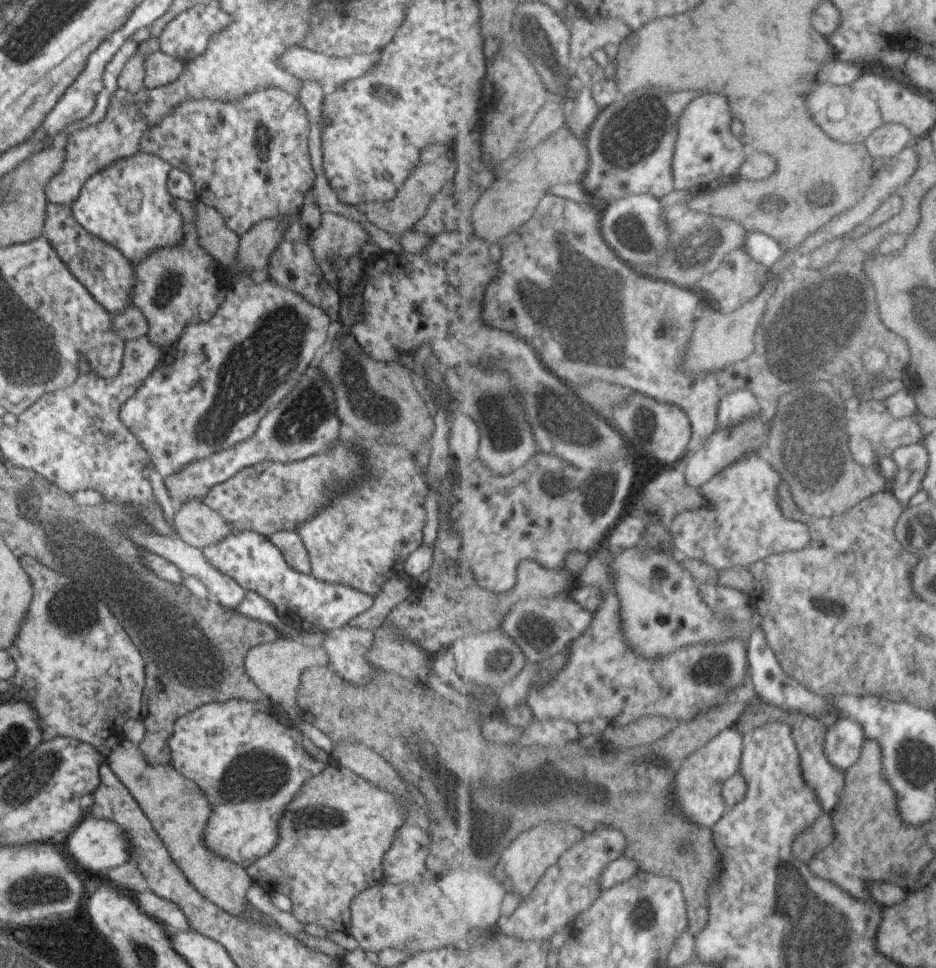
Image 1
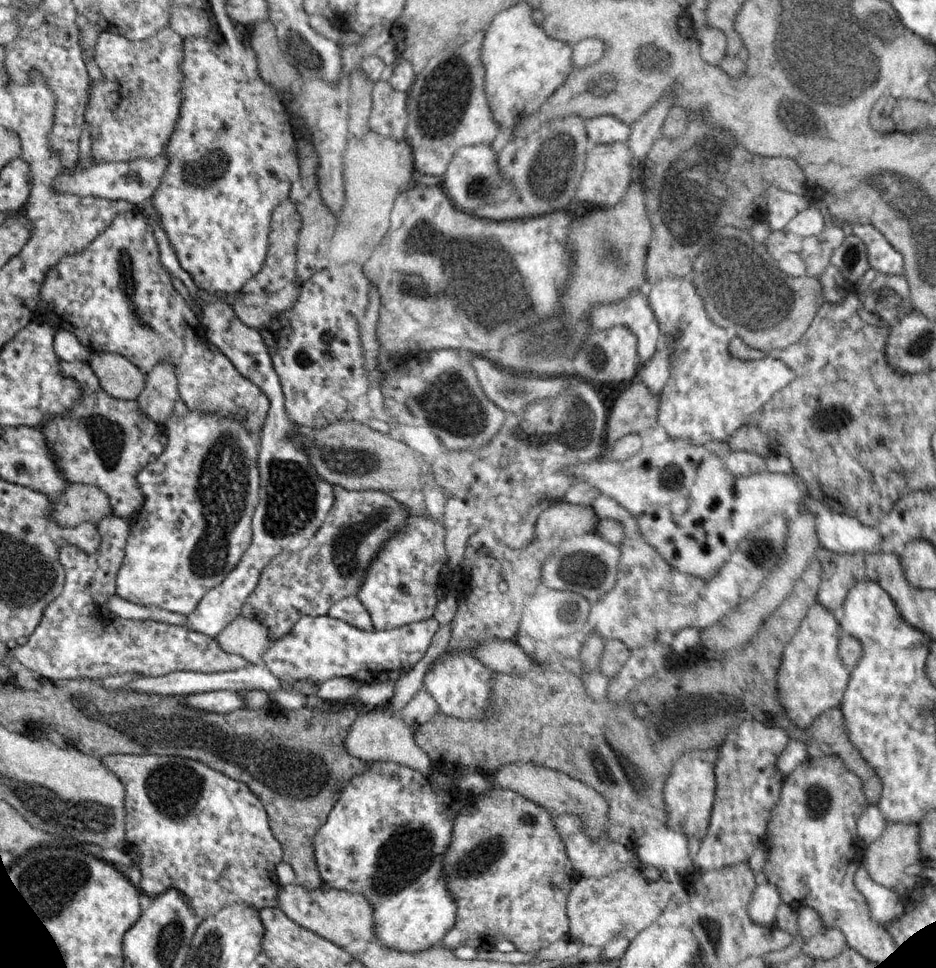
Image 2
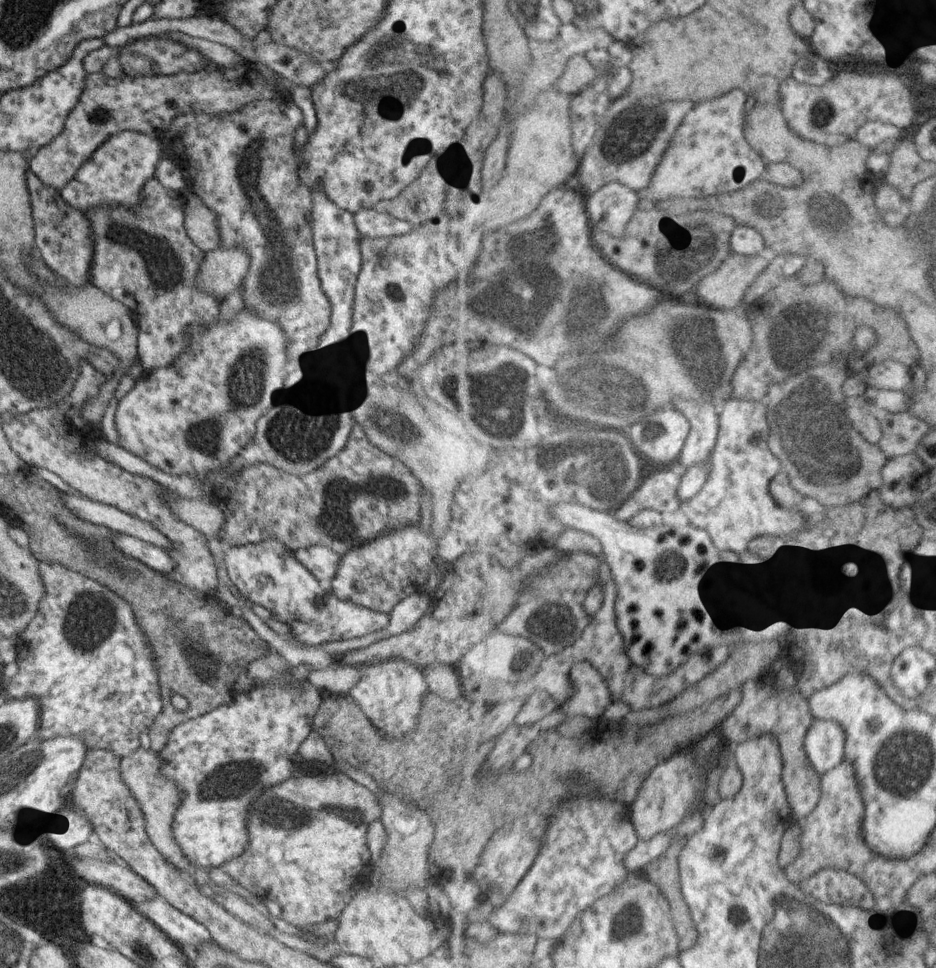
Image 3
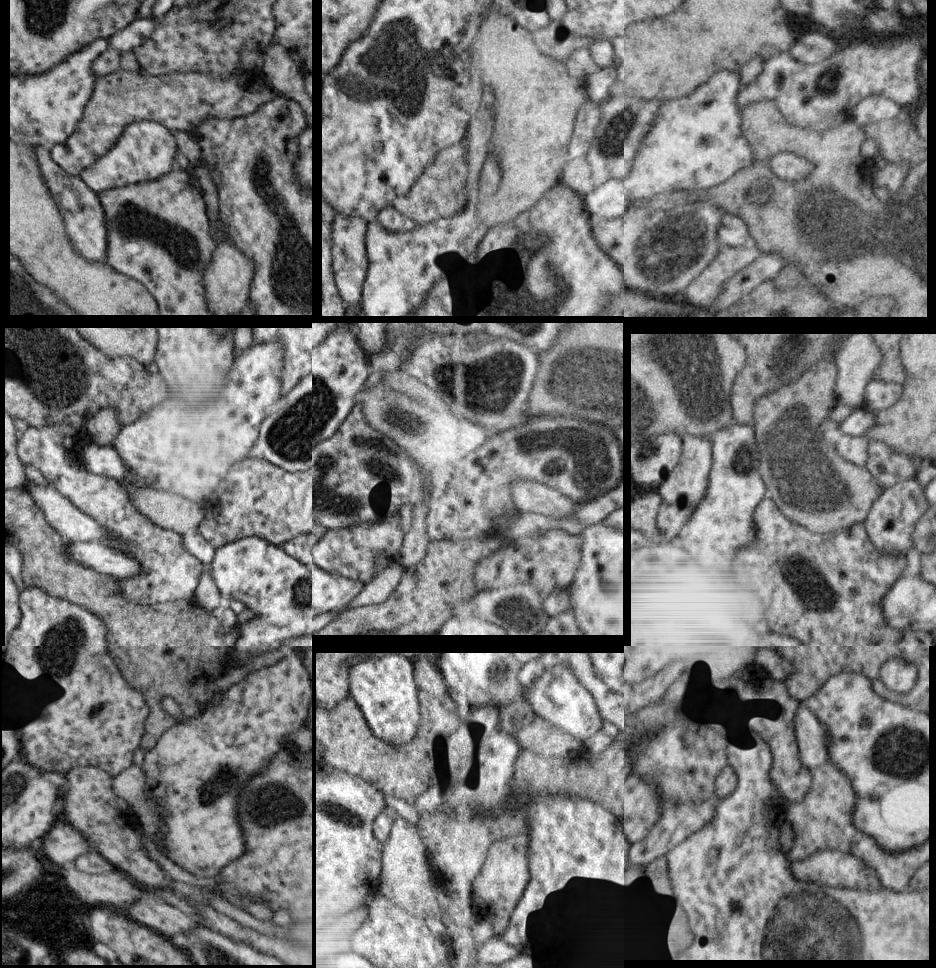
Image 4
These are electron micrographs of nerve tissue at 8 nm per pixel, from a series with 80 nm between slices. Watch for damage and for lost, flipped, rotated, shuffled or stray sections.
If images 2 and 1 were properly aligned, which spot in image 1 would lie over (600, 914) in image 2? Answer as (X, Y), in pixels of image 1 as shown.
(380, 924)

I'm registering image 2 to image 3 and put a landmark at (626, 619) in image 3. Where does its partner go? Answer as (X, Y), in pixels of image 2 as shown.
(650, 545)

